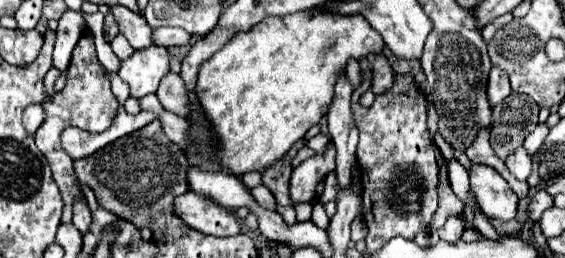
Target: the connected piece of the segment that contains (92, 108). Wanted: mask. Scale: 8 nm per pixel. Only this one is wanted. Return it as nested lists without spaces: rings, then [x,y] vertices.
[[[83,36],[75,50],[73,50],[73,58],[71,58],[71,64],[65,72],[67,76],[67,86],[55,94],[55,98],[45,104],[45,112],[47,112],[47,118],[45,122],[41,124],[41,128],[37,130],[35,134],[35,142],[37,142],[37,148],[45,154],[49,166],[51,166],[51,172],[53,172],[53,180],[57,182],[61,194],[63,194],[63,202],[65,202],[65,208],[63,208],[63,222],[71,222],[71,216],[73,216],[73,200],[77,196],[81,196],[81,190],[77,186],[77,176],[75,176],[75,170],[73,170],[73,160],[67,152],[63,152],[61,148],[61,132],[69,126],[75,126],[75,128],[81,128],[89,132],[103,132],[111,126],[115,114],[117,114],[117,108],[119,108],[119,102],[117,98],[113,96],[111,92],[111,84],[97,60],[97,54],[95,54],[95,42],[91,36]]]

